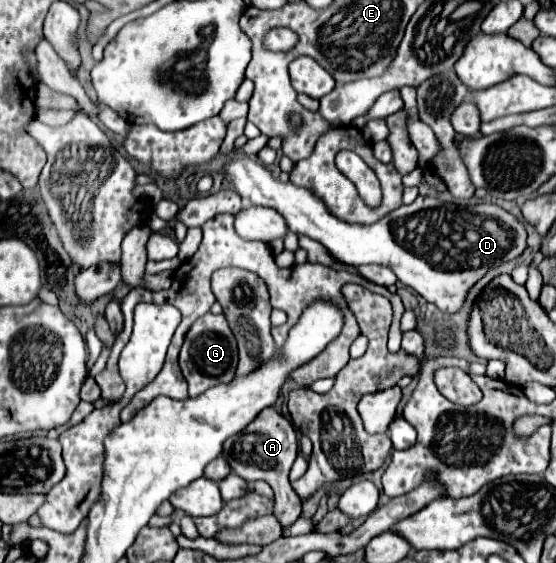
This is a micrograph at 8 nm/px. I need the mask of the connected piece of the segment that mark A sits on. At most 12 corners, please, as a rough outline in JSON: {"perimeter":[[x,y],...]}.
{"perimeter":[[262,410],[222,456],[240,478],[266,480],[274,516],[302,514],[288,480],[298,456],[292,422]]}

